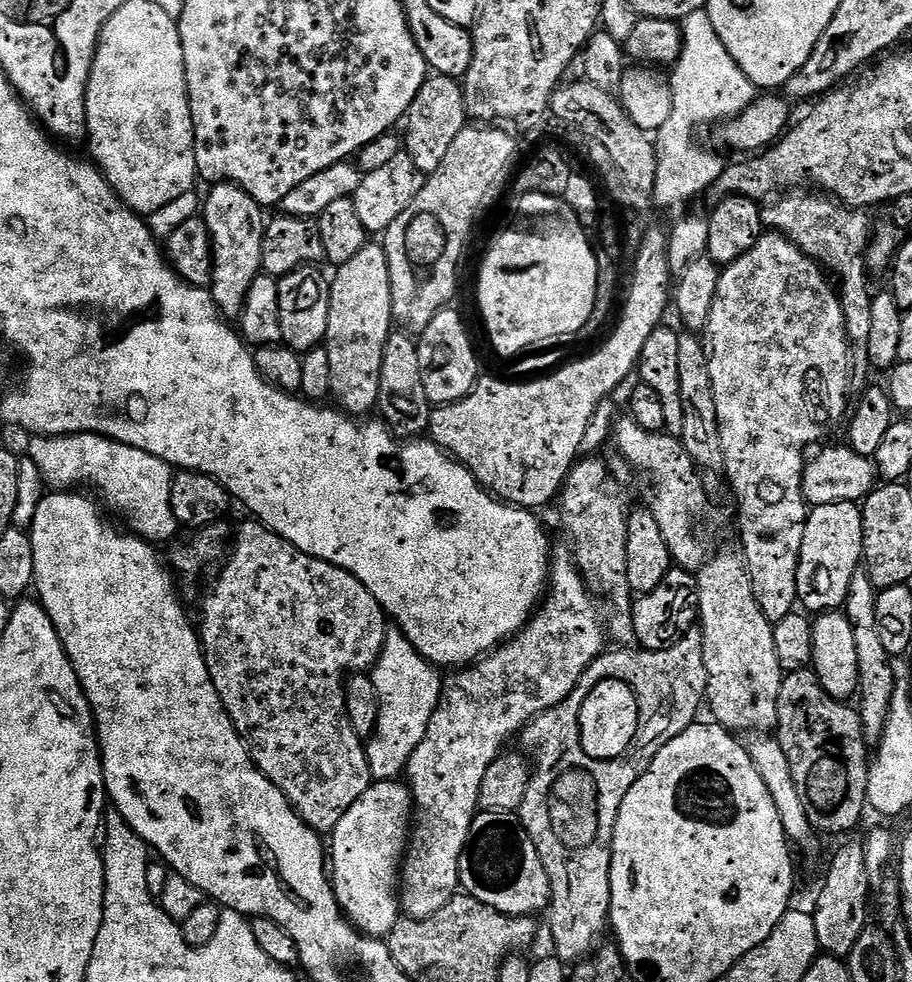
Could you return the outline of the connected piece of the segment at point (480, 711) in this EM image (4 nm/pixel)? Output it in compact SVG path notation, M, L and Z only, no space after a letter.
M567 547L555 549L552 558L552 567L550 569L550 579L548 587L544 594L544 599L540 601L535 612L532 613L532 619L512 637L511 640L505 640L498 648L493 648L486 656L481 656L471 666L460 666L449 676L443 677L443 692L440 696L440 704L434 710L433 717L430 718L429 728L426 730L426 738L422 738L422 742L418 746L418 750L414 750L414 754L410 758L406 769L406 783L408 791L412 794L412 802L414 805L414 819L410 824L410 835L408 837L408 846L402 861L402 871L400 873L400 906L403 915L410 920L425 920L434 914L438 914L438 910L442 910L442 906L446 906L446 902L450 902L454 893L460 888L460 863L462 862L462 850L466 846L466 838L470 834L470 826L473 818L480 807L480 791L482 790L482 778L486 778L486 770L490 770L490 766L505 751L504 743L508 739L515 737L521 733L525 727L536 716L543 714L544 711L550 710L551 707L557 706L558 702L562 702L574 690L574 686L578 686L578 680L582 677L583 672L596 656L605 651L606 645L606 624L602 619L602 612L596 609L598 603L597 597L594 595L588 583L580 574L579 568L573 553Z

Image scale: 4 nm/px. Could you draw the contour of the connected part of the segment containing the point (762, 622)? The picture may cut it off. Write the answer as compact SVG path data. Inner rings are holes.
M717 551L695 573L698 586L698 602L700 614L698 627L704 636L702 654L708 671L708 690L706 704L712 707L711 719L721 728L733 733L764 734L775 729L778 718L776 699L784 681L786 672L778 662L778 650L774 650L773 621L762 614L758 602L754 598L754 586L750 582L747 563L739 551Z

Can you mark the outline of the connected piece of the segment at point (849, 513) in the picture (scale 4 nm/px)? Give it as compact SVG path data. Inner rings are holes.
M834 502L809 511L804 527L798 562L796 598L812 614L823 614L844 607L850 590L850 578L864 559L864 513L855 503ZM812 611L812 612L811 612Z

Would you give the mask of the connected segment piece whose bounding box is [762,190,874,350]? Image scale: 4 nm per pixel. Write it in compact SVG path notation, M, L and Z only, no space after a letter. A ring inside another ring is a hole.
M788 190L777 204L763 209L765 229L775 230L793 240L800 249L823 266L833 277L840 279L838 292L844 307L848 342L853 349L867 349L870 342L870 306L873 293L868 292L870 269L867 262L868 246L874 235L874 224L868 221L869 213L850 208L827 195L811 196L804 190Z

